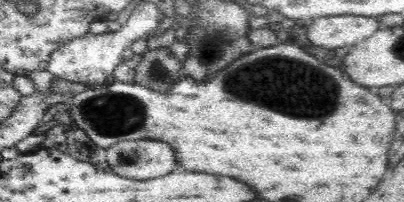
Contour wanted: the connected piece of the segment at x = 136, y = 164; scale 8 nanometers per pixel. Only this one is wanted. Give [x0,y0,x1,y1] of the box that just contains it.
[105,140,176,180]

